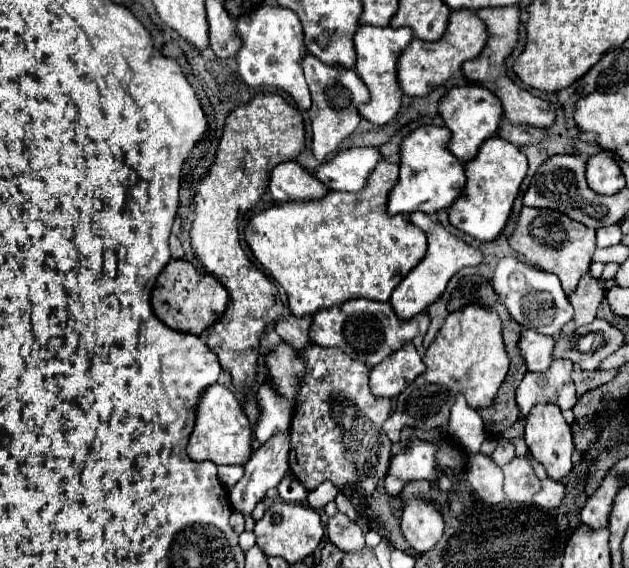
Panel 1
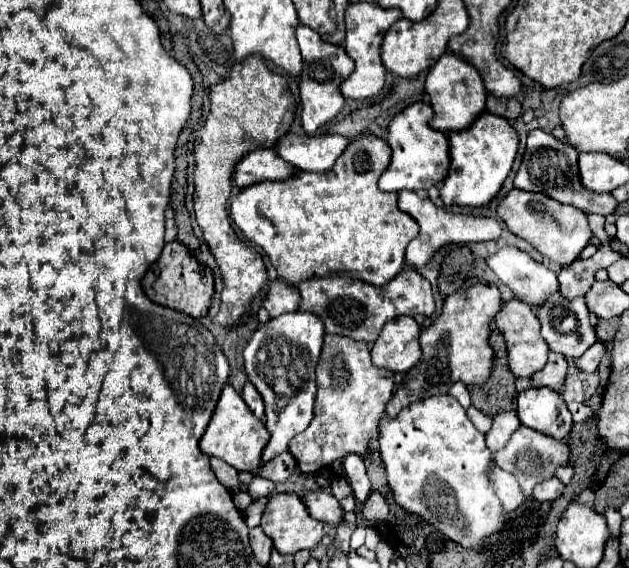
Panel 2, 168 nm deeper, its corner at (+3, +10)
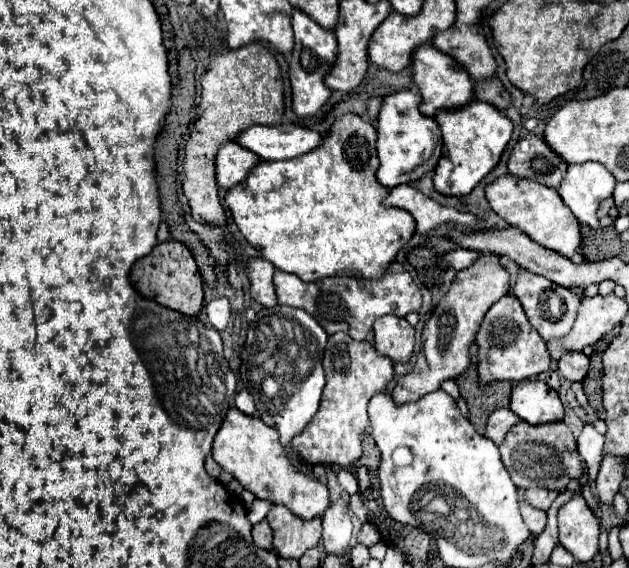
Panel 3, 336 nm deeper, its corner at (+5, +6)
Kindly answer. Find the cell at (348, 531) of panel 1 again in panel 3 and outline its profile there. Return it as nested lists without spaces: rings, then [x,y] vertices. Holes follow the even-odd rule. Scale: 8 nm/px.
[[[230,408],[212,444],[212,458],[246,490],[254,492],[256,498],[270,500],[272,504],[284,504],[304,520],[324,516],[324,512],[328,510],[328,488],[322,482],[298,472],[288,460],[284,448],[280,446],[276,428],[266,426],[256,416],[248,416],[238,408]]]

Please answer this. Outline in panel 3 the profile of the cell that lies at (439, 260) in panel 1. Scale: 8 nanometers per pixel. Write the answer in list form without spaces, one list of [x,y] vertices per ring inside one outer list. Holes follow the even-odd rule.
[[[402,184],[390,190],[388,198],[384,200],[386,206],[396,206],[412,214],[416,220],[416,234],[428,234],[430,230],[440,228],[442,224],[452,224],[458,230],[480,230],[482,220],[470,212],[460,212],[456,208],[440,206],[432,198],[424,196],[420,190],[412,188],[410,184]]]

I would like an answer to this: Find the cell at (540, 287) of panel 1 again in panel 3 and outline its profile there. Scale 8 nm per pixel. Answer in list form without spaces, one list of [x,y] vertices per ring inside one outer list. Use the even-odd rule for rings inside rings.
[[[458,248],[458,250],[450,252],[450,254],[446,254],[444,258],[440,258],[438,262],[440,262],[442,266],[446,266],[446,268],[464,270],[464,268],[468,268],[470,264],[474,264],[478,258],[480,258],[480,254],[478,254],[478,252],[474,252],[474,250],[464,250],[464,248]]]

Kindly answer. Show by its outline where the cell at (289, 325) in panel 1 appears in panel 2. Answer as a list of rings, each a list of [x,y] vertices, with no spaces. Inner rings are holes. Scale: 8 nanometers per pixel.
[[[278,278],[276,282],[272,282],[268,286],[262,304],[268,310],[268,314],[274,318],[274,316],[280,316],[284,312],[298,310],[298,300],[300,300],[298,290],[292,284],[288,284],[282,278]]]

